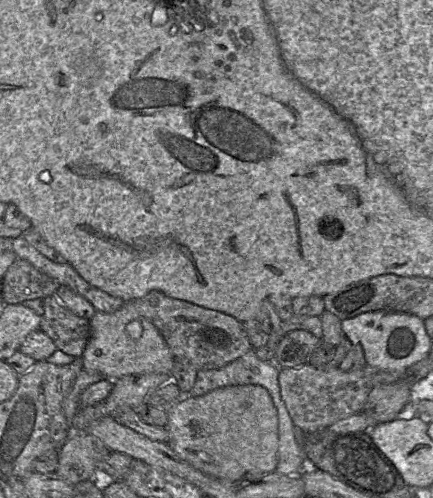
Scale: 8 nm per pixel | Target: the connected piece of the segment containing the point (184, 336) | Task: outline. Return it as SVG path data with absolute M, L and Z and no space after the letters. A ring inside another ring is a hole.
M158 291L132 303L159 330L173 356L187 359L198 371L224 367L252 349L243 323L223 312L171 298Z

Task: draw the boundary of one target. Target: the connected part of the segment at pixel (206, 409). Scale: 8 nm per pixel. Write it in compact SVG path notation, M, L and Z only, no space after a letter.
M259 385L215 389L202 396L184 396L168 412L168 445L191 466L221 480L237 481L276 470L278 416L269 392Z

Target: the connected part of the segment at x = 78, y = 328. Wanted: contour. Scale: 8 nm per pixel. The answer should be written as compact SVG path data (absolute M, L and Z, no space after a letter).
M56 293L43 299L44 314L41 316L40 329L54 342L57 349L80 359L91 335L90 321L79 317L66 308Z

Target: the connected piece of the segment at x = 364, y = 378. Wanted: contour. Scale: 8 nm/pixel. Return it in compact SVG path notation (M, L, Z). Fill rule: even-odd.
M311 364L283 368L279 373L281 397L296 428L307 434L328 429L332 424L364 410L373 389L372 370L367 366L345 372L336 367L316 368Z

